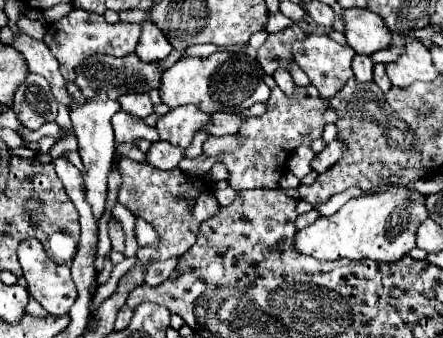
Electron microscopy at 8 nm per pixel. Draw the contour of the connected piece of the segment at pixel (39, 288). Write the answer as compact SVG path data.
M27 238L21 242L21 248L17 250L19 254L19 264L23 268L23 276L29 284L29 292L41 306L53 316L68 314L73 302L77 300L77 288L73 286L71 270L65 264L55 264L51 258L47 258L43 246L35 238Z

